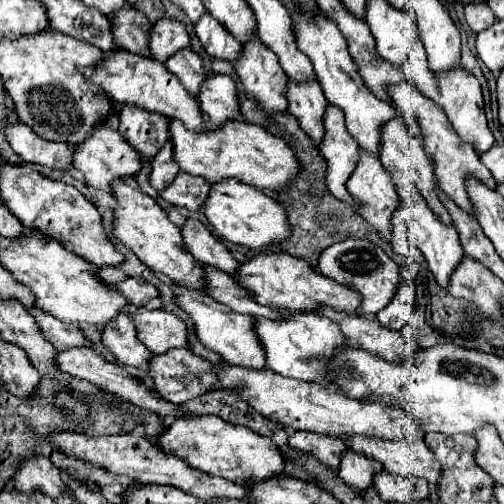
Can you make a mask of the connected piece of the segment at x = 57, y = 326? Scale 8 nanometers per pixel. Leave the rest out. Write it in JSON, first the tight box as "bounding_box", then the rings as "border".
{"bounding_box":[32,307,88,351],"border":[[[36,307],[36,311],[32,311],[32,317],[36,319],[40,331],[44,331],[44,339],[48,339],[58,351],[64,351],[68,347],[80,347],[80,345],[88,347],[88,341],[76,323],[64,323],[60,319],[40,311],[38,307]]]}

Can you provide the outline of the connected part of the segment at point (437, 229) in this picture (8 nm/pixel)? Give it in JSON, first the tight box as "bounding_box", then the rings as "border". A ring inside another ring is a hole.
{"bounding_box":[392,185,464,289],"border":[[[406,185],[406,187],[398,187],[400,195],[402,195],[402,207],[396,211],[396,215],[392,217],[392,247],[396,249],[396,231],[404,231],[404,221],[408,225],[408,241],[410,245],[418,247],[426,261],[428,261],[428,267],[430,271],[434,273],[436,277],[436,283],[442,287],[442,289],[448,289],[450,285],[450,277],[452,273],[456,271],[456,267],[460,265],[462,257],[464,257],[464,251],[460,247],[460,241],[458,241],[458,233],[454,227],[446,227],[440,223],[440,219],[428,209],[426,201],[422,199],[422,195],[416,191],[414,185]]]}

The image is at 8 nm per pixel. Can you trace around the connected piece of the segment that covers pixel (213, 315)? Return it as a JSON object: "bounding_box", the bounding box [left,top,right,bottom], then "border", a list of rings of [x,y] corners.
{"bounding_box":[174,285,266,369],"border":[[[180,285],[180,293],[174,293],[174,303],[194,319],[194,333],[200,339],[200,343],[206,349],[220,353],[226,363],[252,367],[252,369],[262,369],[266,365],[264,349],[258,343],[256,335],[252,333],[252,317],[234,313],[228,307],[224,307],[222,303],[216,303],[214,299],[210,299],[204,291],[188,289],[182,285]]]}

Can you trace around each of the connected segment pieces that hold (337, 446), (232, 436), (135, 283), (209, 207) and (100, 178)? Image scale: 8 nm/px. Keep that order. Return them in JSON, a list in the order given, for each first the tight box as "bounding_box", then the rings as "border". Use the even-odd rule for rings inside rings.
[{"bounding_box":[290,431,346,471],"border":[[[296,431],[290,439],[290,447],[296,451],[306,451],[320,463],[328,465],[332,471],[338,471],[340,459],[346,451],[344,443],[340,439],[332,439],[326,435],[316,435],[316,433],[306,433],[306,431]]]},{"bounding_box":[152,415,286,483],"border":[[[186,415],[174,419],[160,433],[160,439],[152,439],[152,443],[164,447],[164,451],[172,451],[172,455],[180,455],[190,467],[206,471],[212,477],[224,477],[228,481],[238,483],[242,483],[242,479],[262,481],[266,477],[286,473],[284,457],[268,437],[262,437],[248,427],[230,425],[216,415],[190,415],[190,417]]]},{"bounding_box":[112,277,158,307],"border":[[[128,277],[128,279],[120,281],[120,283],[114,283],[112,289],[114,289],[116,293],[124,295],[126,301],[132,303],[132,305],[136,305],[136,307],[144,307],[144,305],[148,305],[148,301],[154,299],[154,297],[158,295],[156,287],[148,285],[146,281],[132,279],[132,277]]]},{"bounding_box":[202,179,290,249],"border":[[[222,179],[220,183],[212,183],[202,209],[220,237],[230,243],[246,245],[250,249],[262,249],[264,245],[278,243],[280,239],[286,239],[290,235],[290,225],[286,221],[282,205],[258,191],[256,187],[240,183],[238,179]]]},{"bounding_box":[72,123,140,191],"border":[[[98,123],[92,129],[92,135],[88,135],[88,139],[84,139],[82,143],[76,145],[74,155],[72,155],[72,165],[82,171],[84,179],[96,187],[96,189],[104,189],[110,191],[110,181],[116,177],[134,177],[140,171],[140,157],[138,153],[122,139],[122,135],[114,129],[110,129],[106,123]]]}]

